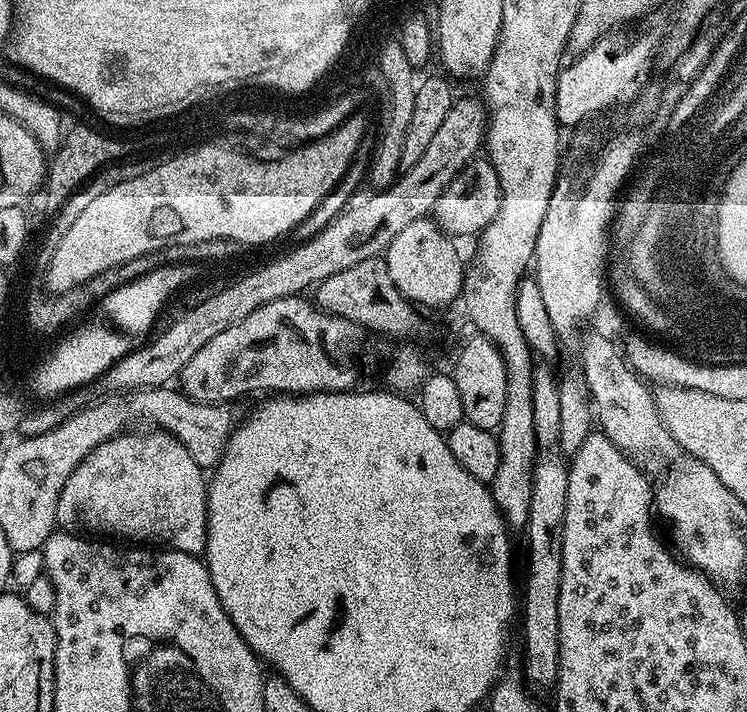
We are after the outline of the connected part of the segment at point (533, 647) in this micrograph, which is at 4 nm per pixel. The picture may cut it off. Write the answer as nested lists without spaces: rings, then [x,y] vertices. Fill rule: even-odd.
[[[537,367],[532,373],[536,465],[532,467],[532,502],[526,525],[528,582],[524,588],[522,586],[525,672],[523,675],[533,689],[548,688],[548,690],[555,689],[556,677],[560,674],[558,590],[562,586],[562,530],[566,518],[568,467],[570,465],[560,445],[562,421],[558,410],[559,397],[558,376],[555,376],[548,368]]]

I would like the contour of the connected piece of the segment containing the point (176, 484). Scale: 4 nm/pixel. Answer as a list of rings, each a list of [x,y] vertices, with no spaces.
[[[128,435],[98,446],[70,474],[58,498],[57,525],[65,532],[95,534],[120,542],[157,540],[157,545],[173,552],[200,556],[208,540],[205,473],[190,450],[172,436]]]

